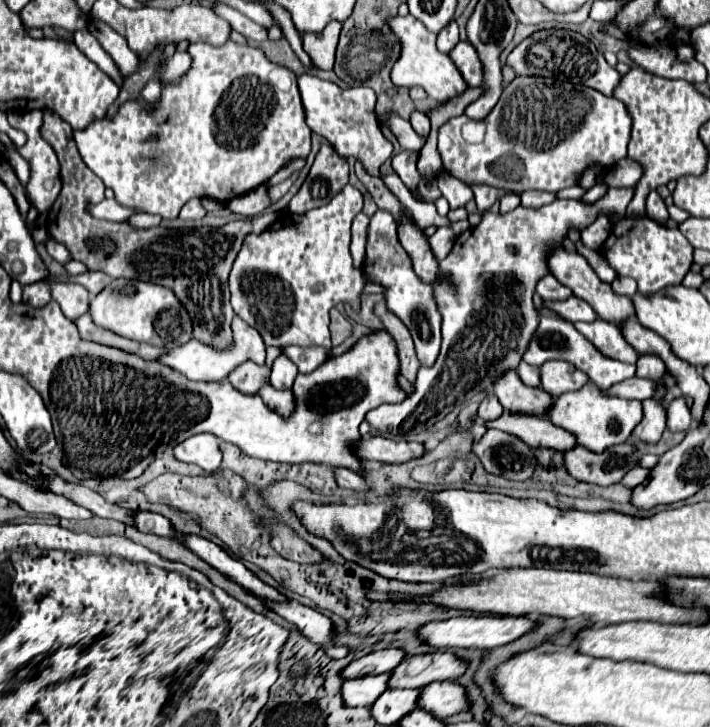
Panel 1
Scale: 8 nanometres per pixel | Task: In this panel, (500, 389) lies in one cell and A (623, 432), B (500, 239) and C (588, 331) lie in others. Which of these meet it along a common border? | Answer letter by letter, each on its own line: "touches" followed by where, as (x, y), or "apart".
A: touches (550, 408)
B: touches (502, 377)
C: apart

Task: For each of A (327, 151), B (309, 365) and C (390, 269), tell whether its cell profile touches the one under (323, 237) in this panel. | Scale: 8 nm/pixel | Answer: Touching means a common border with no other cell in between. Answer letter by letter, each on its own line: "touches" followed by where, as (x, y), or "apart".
A: touches (317, 206)
B: touches (306, 347)
C: touches (364, 274)

